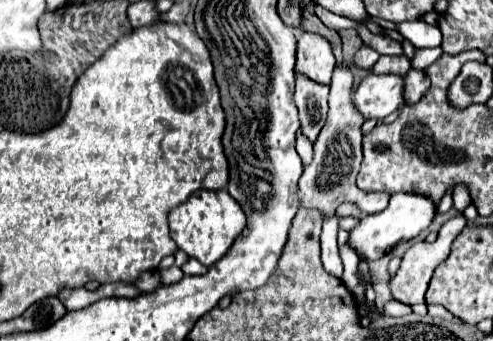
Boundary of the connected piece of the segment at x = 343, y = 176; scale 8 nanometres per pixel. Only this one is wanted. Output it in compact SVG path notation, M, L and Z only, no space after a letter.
M343 64L335 68L333 80L331 80L331 92L329 92L329 116L325 126L321 128L321 134L317 136L317 142L313 144L315 156L309 166L305 166L303 176L299 180L299 192L301 192L301 206L303 208L315 208L321 210L323 218L329 218L335 214L337 206L345 200L357 198L357 206L363 210L363 214L377 214L385 210L389 202L389 194L385 192L363 192L355 186L355 168L347 168L347 164L359 164L359 148L361 148L361 124L363 118L357 114L351 102L353 92L353 74Z

